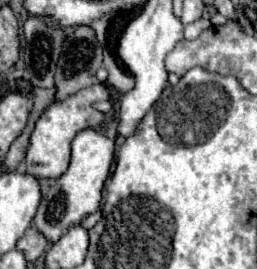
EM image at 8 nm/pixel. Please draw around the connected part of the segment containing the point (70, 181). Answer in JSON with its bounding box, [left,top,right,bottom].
[34,128,114,244]

